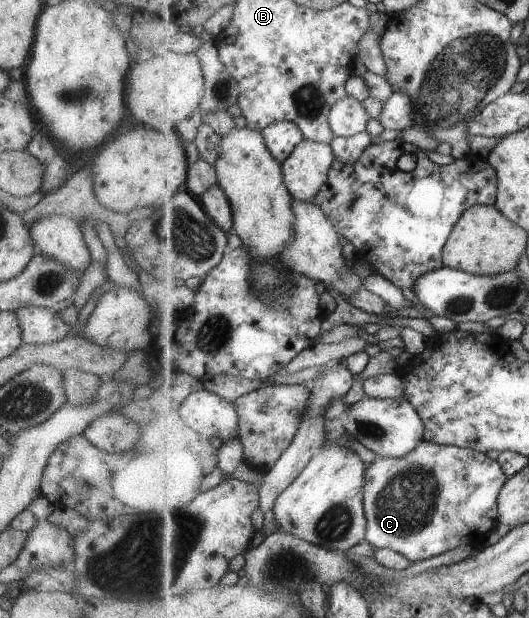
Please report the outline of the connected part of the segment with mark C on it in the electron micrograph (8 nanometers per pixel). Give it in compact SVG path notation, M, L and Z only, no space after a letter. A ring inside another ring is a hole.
M423 441L403 458L377 456L374 462L369 465L368 472L366 472L365 501L363 504L369 529L366 532L365 541L376 547L376 549L388 549L394 550L394 552L400 552L400 554L406 556L410 562L429 559L454 548L458 548L458 546L470 545L474 549L481 549L486 540L488 540L488 532L492 532L492 528L499 523L499 498L501 497L502 488L504 488L508 481L509 477L502 469L502 464L498 459L492 460L492 458L486 456L485 453L470 448L440 445L430 441Z

